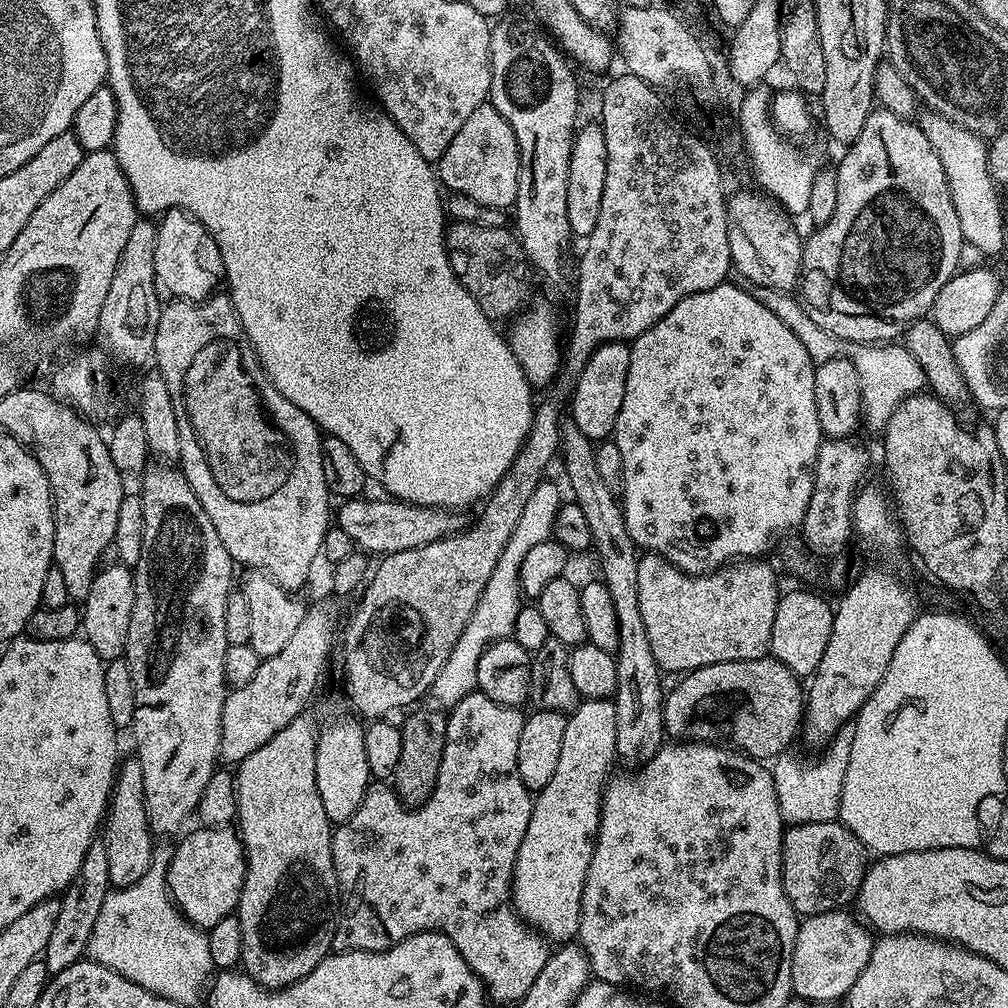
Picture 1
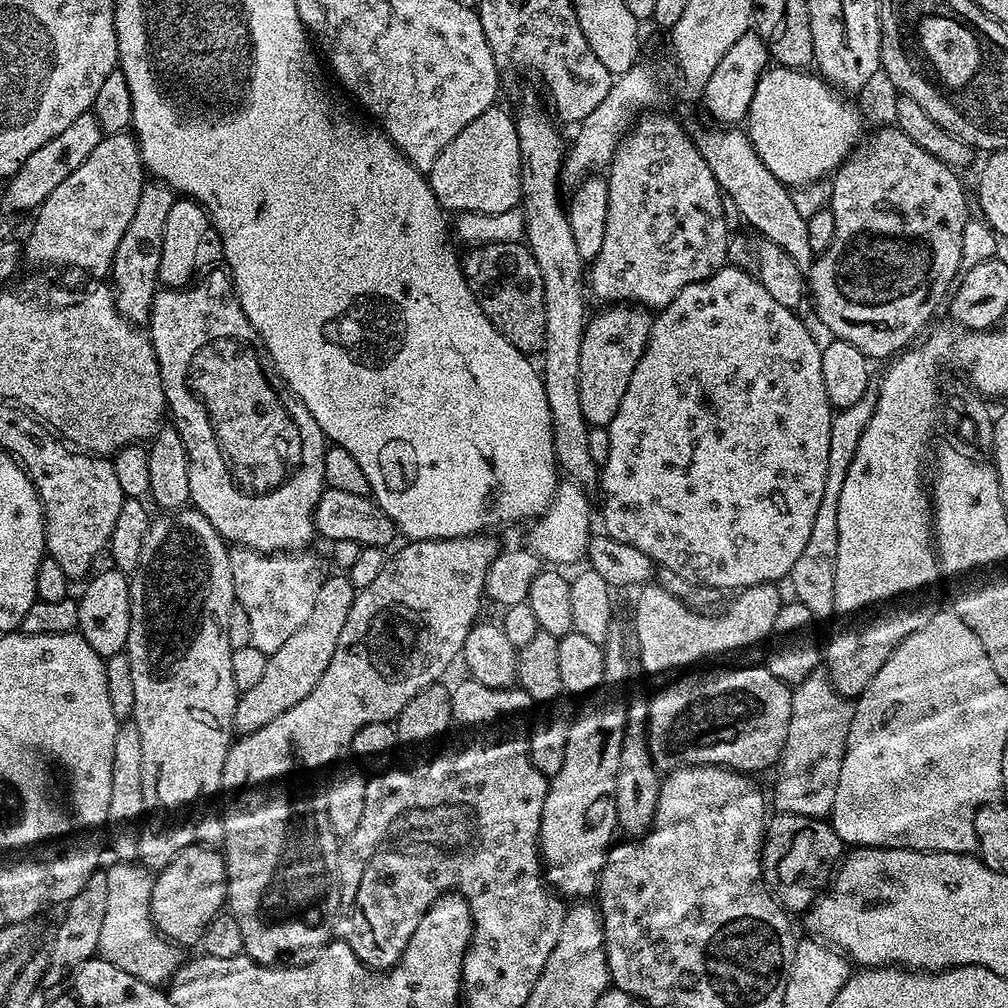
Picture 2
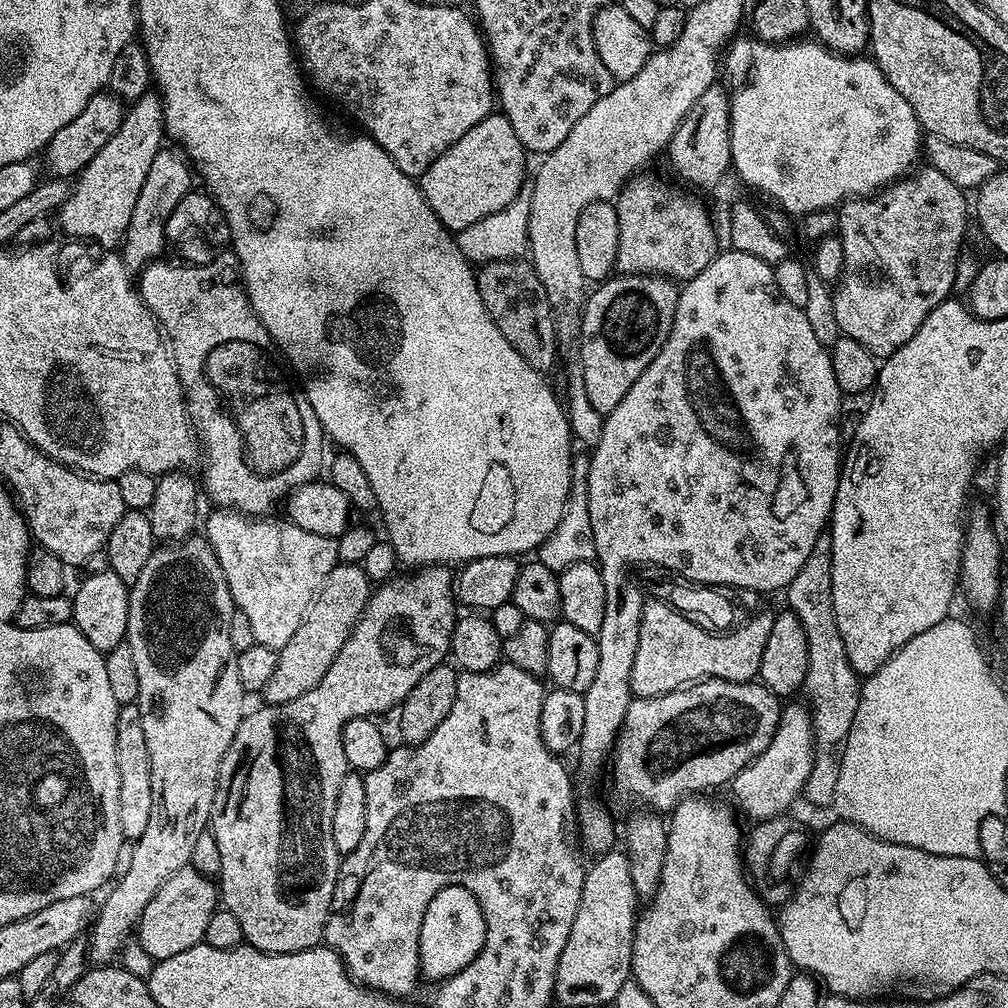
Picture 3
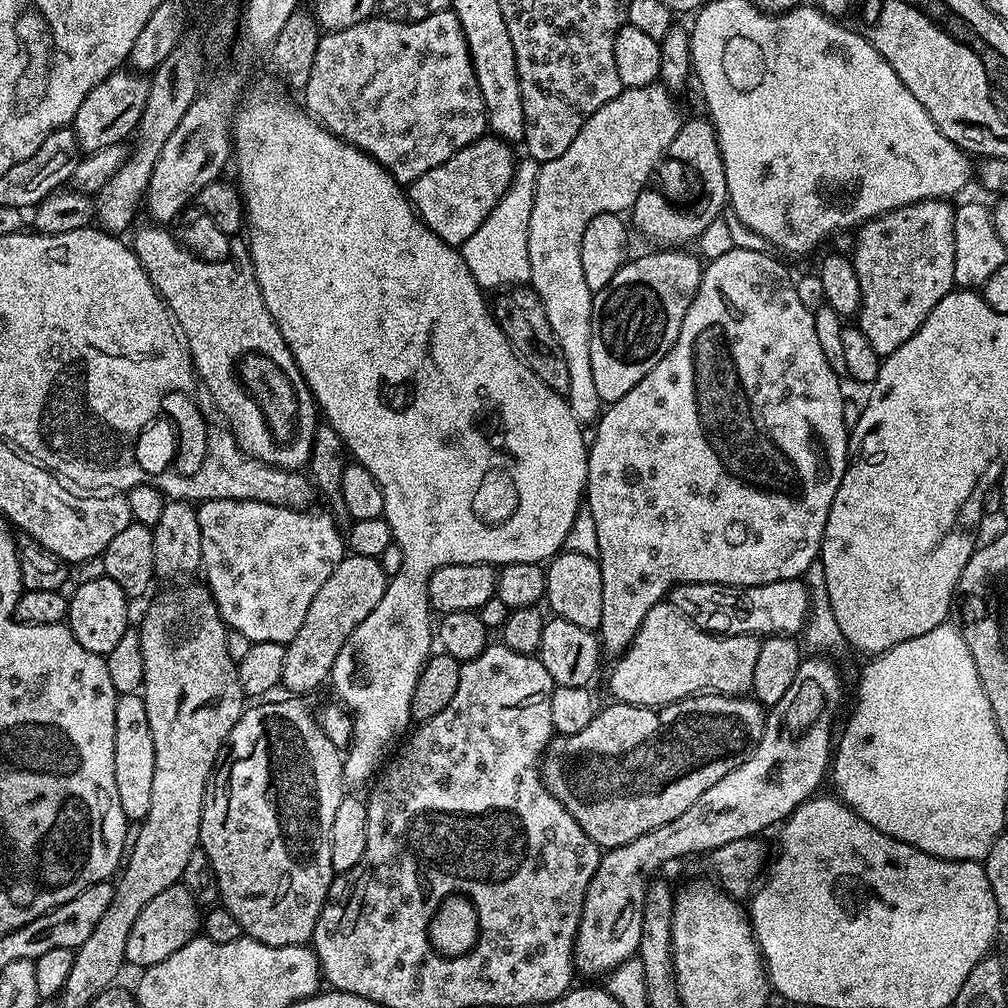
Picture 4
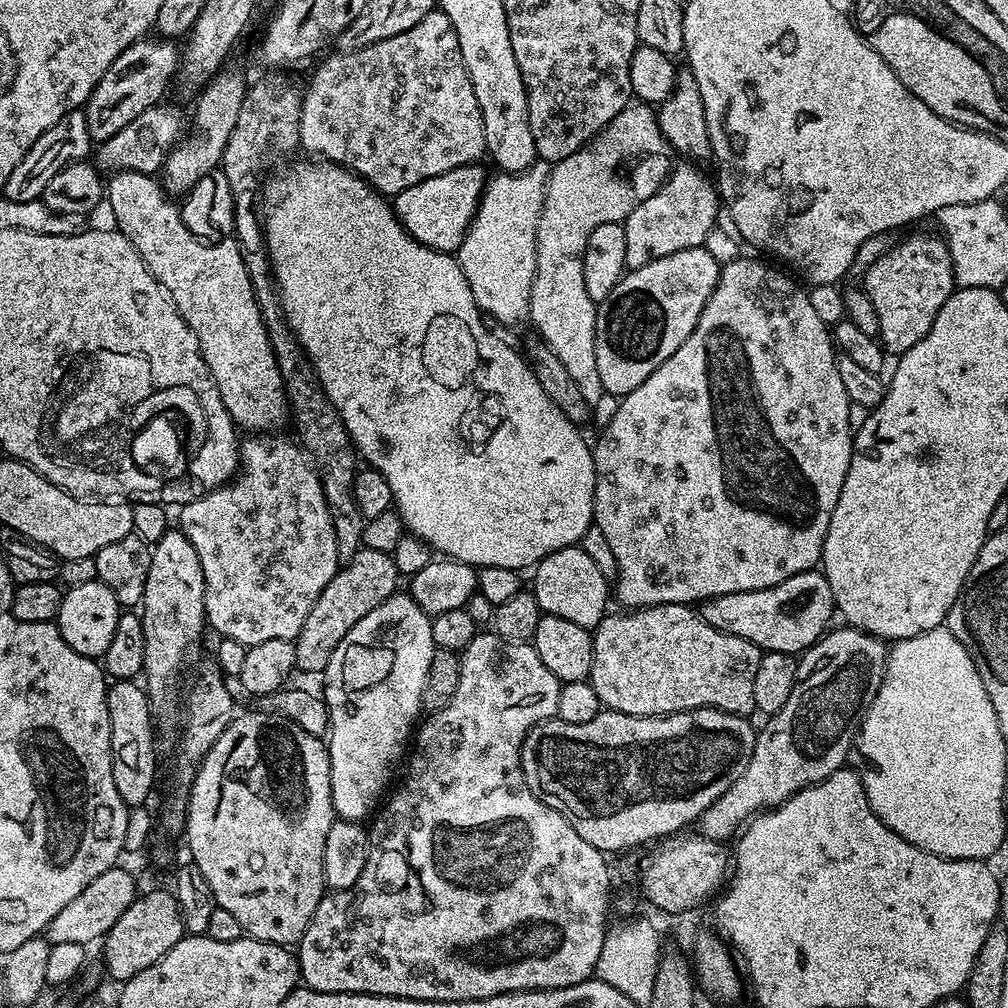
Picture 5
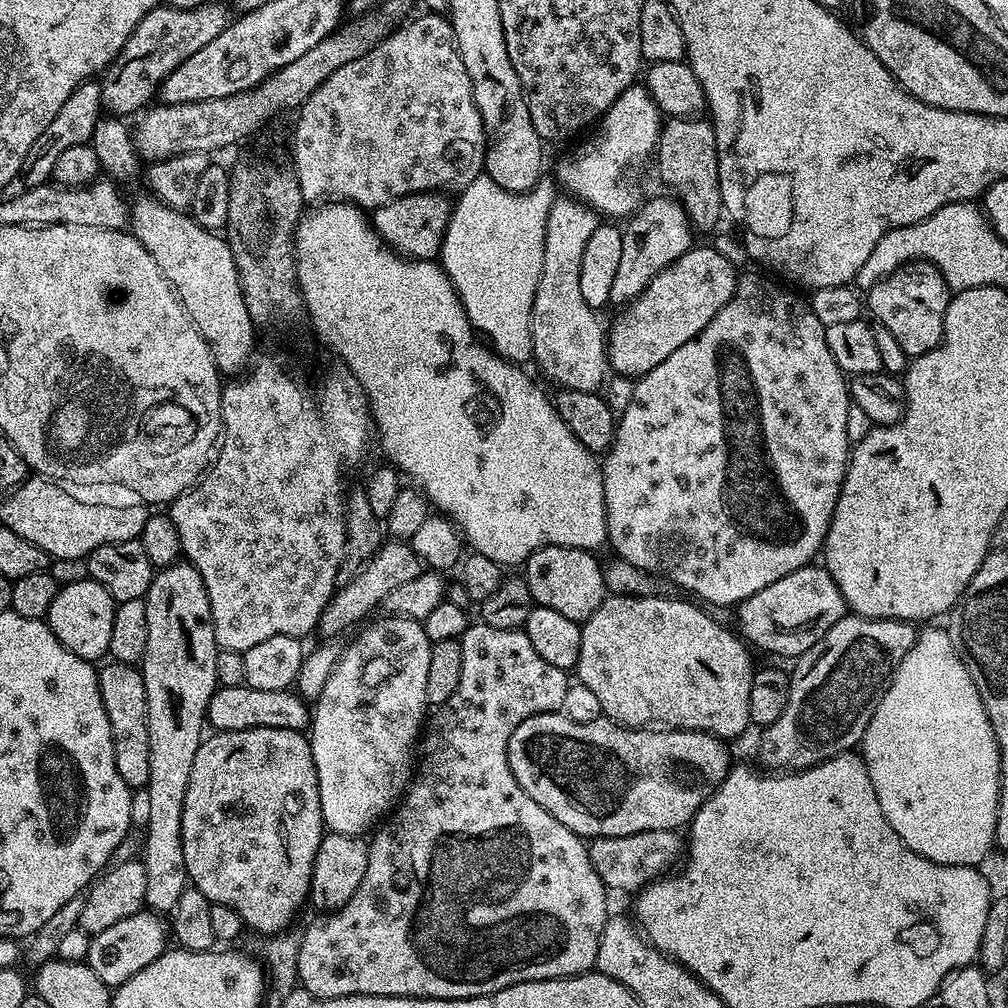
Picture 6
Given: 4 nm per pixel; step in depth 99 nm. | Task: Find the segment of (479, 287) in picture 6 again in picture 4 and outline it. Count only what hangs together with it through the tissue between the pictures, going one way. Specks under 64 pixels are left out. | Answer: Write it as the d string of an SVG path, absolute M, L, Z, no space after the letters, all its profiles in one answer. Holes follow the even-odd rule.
M524 158L514 168L512 185L506 194L490 210L490 214L478 226L474 234L462 245L462 255L470 274L481 289L499 289L501 286L524 286L532 279L530 274L530 254L528 239L530 238L530 210L534 210L534 194L536 193L536 175L540 173L541 161Z

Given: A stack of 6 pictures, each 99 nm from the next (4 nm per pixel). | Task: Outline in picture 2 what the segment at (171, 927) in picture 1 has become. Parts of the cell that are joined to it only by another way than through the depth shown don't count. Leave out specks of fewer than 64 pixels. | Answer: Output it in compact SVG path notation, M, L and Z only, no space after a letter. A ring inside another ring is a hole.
M116 862L106 871L106 886L110 886L110 899L102 921L102 935L98 938L99 959L142 978L142 982L164 986L180 969L182 963L181 945L167 940L156 929L152 920L153 873L136 862Z

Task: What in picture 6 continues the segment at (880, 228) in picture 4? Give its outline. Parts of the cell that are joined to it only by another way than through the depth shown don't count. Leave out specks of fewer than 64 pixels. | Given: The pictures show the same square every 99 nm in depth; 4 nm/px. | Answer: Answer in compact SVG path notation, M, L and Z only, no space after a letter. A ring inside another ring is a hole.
M909 262L898 271L892 272L886 278L879 280L874 287L867 289L866 308L867 311L868 308L872 311L873 317L871 316L871 319L875 323L886 326L886 330L890 330L890 334L894 334L894 339L902 346L902 350L906 350L908 357L915 358L934 350L940 345L940 340L944 336L946 310L952 298L953 293L937 268L932 264L923 262Z

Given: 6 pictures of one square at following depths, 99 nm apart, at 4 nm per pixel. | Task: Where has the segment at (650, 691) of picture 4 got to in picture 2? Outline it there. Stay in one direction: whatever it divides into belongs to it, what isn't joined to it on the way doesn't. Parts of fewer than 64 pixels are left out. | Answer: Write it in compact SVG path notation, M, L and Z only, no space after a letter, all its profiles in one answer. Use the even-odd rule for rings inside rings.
M649 582L643 587L639 589L640 592L636 596L636 644L634 640L634 646L640 650L640 664L645 668L648 672L676 672L679 673L681 670L688 670L691 664L696 664L699 660L708 660L711 656L720 656L723 652L740 652L743 648L752 648L755 644L760 644L769 639L772 635L772 627L774 626L774 618L778 618L778 610L780 609L780 605L782 603L782 597L780 597L779 587L776 584L754 584L749 588L739 589L738 594L733 595L736 596L732 601L729 602L728 605L725 603L723 605L724 613L721 616L704 616L708 614L701 614L699 611L693 610L689 605L685 604L683 600L679 600L676 595L672 592L668 591L667 588L661 586L656 582Z

